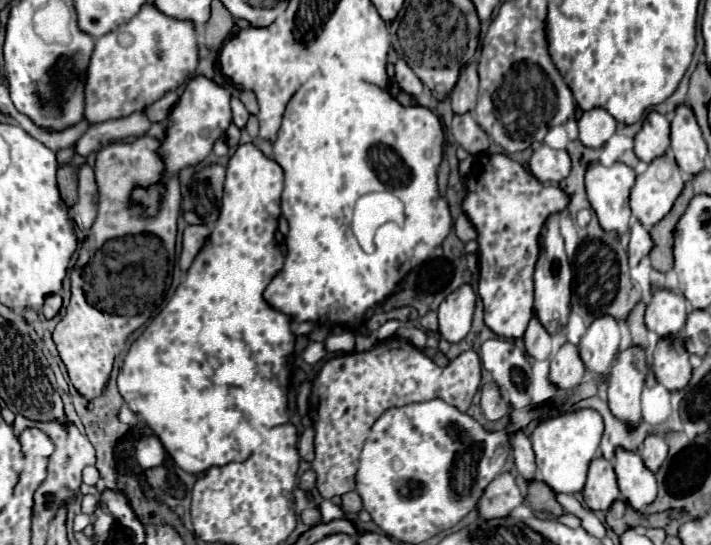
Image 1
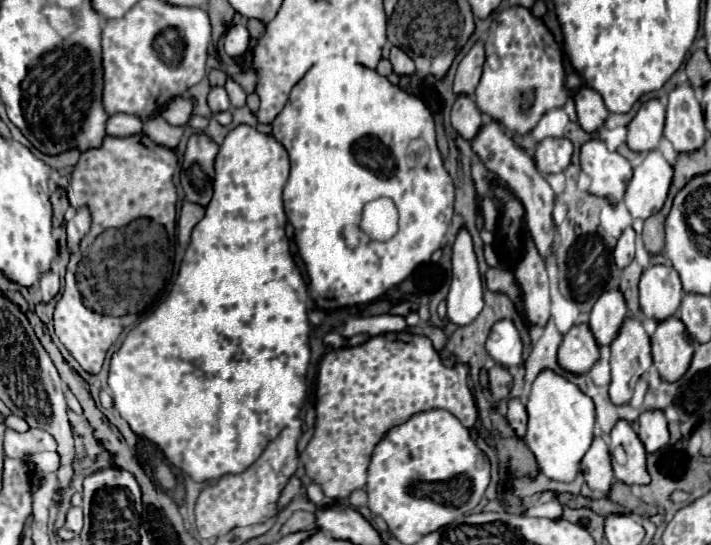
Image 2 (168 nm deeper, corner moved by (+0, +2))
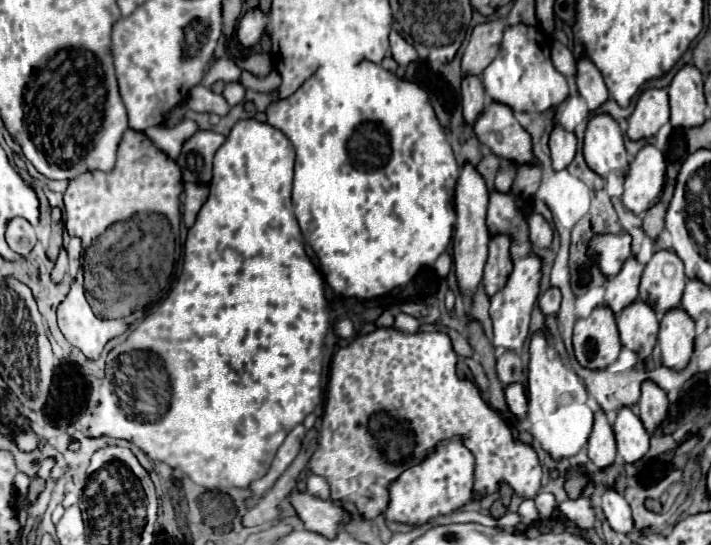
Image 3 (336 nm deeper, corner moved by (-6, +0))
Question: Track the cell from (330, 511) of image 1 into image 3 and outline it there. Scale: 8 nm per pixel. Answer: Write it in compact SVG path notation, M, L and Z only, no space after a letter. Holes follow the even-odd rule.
M311 474L307 478L307 492L321 498L321 500L329 500L329 484L325 478L321 478L317 474Z

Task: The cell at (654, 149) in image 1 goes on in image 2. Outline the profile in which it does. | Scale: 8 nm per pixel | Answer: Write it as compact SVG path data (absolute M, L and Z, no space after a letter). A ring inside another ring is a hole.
M649 100L641 104L637 116L627 126L627 144L633 152L651 152L659 146L663 138L665 106L659 100Z

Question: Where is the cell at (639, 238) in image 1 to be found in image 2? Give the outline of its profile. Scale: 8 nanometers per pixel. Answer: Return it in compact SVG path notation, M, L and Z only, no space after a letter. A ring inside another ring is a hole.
M627 228L623 230L617 246L615 246L615 252L613 252L613 258L615 258L615 264L619 268L627 268L635 256L635 230L633 228Z

